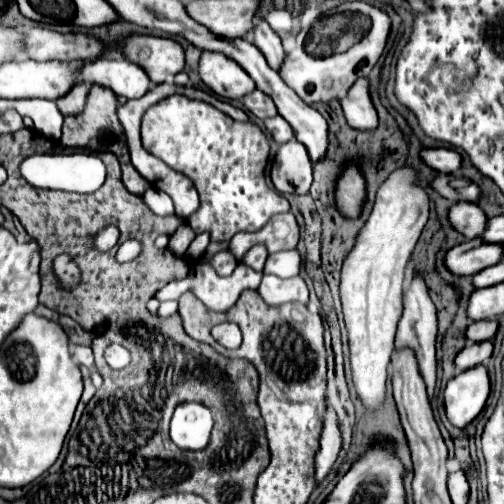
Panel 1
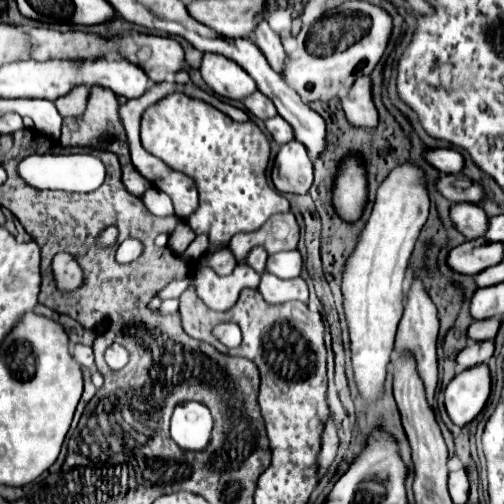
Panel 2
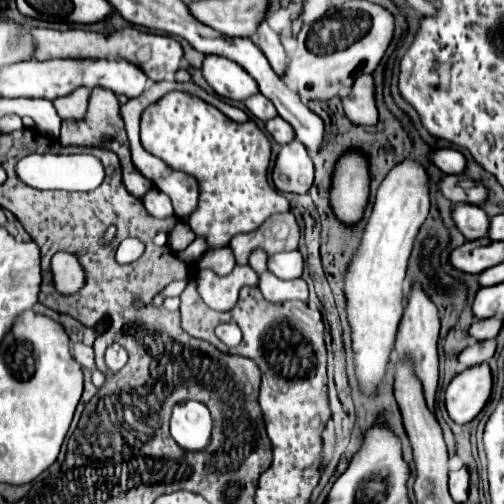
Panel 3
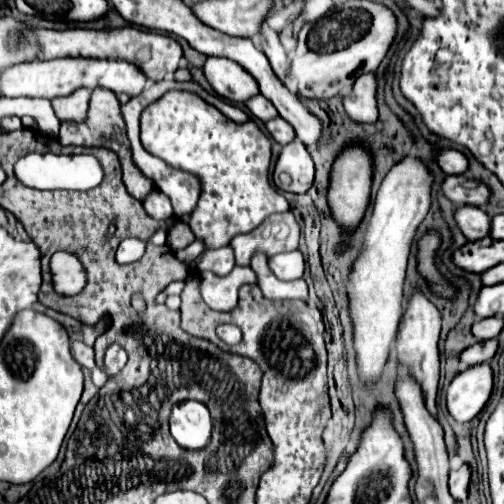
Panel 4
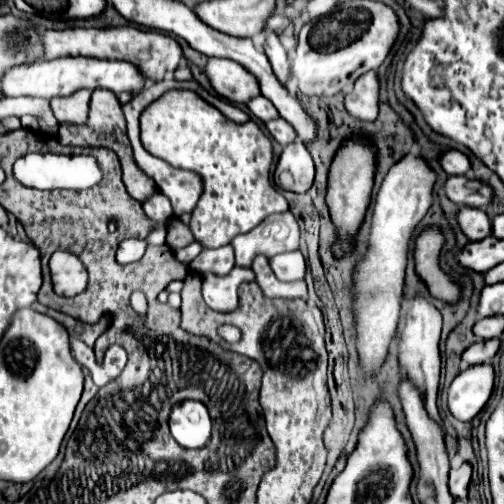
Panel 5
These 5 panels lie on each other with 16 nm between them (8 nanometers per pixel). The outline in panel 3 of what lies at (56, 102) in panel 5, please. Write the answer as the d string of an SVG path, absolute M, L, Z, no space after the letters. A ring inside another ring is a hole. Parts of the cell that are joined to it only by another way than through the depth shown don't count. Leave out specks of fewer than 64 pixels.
M80 86L80 88L76 88L74 92L70 92L68 96L58 98L58 100L54 102L54 106L56 106L60 118L64 118L64 120L66 120L66 118L80 120L80 118L84 116L84 112L86 112L88 94L90 94L88 88L86 88L86 86Z

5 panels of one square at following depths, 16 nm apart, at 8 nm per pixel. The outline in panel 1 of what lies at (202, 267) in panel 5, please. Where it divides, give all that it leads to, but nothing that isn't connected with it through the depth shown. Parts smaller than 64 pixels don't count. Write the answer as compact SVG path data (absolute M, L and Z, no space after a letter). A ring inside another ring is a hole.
M224 250L212 258L212 266L218 276L230 276L234 272L234 268L238 266L238 260L230 254L230 250Z

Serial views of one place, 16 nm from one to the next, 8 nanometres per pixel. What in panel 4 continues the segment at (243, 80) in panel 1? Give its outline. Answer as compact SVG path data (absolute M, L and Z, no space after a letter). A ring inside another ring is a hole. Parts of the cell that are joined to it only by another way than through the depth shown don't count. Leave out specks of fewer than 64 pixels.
M208 56L202 72L214 92L226 100L246 102L248 96L256 96L256 92L260 92L252 76L248 76L248 72L244 72L240 64L228 58Z

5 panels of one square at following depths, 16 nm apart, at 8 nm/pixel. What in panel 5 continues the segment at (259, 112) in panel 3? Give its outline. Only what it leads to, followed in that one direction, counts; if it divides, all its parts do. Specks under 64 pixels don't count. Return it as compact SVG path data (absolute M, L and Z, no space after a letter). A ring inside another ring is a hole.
M256 96L256 98L252 98L246 106L248 106L248 110L250 110L256 118L260 118L262 122L274 120L274 118L278 116L274 104L272 104L268 98L264 98L264 96Z

